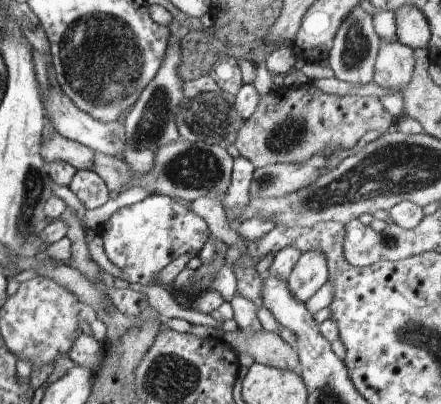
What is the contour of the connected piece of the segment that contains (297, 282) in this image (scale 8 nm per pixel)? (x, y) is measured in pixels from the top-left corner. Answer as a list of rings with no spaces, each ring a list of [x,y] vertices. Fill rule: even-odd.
[[[318,249],[304,253],[288,279],[290,295],[306,303],[329,279],[326,255]]]

